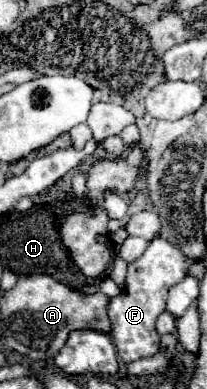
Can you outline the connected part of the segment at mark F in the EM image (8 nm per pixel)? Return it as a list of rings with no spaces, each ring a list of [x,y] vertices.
[[[155,237],[147,251],[133,263],[129,263],[127,271],[127,283],[121,297],[113,297],[109,303],[109,319],[113,325],[113,343],[117,347],[119,357],[130,363],[141,358],[151,357],[159,351],[159,333],[155,331],[157,317],[165,311],[167,293],[173,285],[181,283],[189,273],[187,257],[171,245],[169,241],[163,241],[161,237]]]

